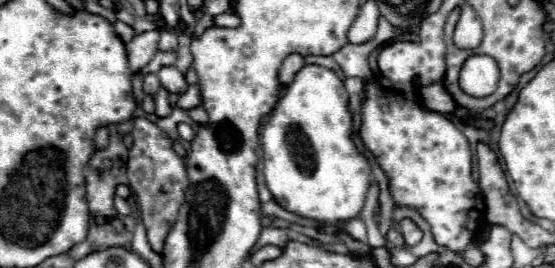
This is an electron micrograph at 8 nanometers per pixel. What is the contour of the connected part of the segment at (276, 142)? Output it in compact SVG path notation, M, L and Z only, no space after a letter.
M305 66L301 68L293 82L285 86L285 96L275 104L271 118L263 126L261 146L263 146L263 174L267 188L271 190L277 204L283 208L319 222L341 224L351 218L357 218L371 184L371 168L363 154L355 150L351 140L353 120L347 110L347 92L343 82L335 72L323 66Z

